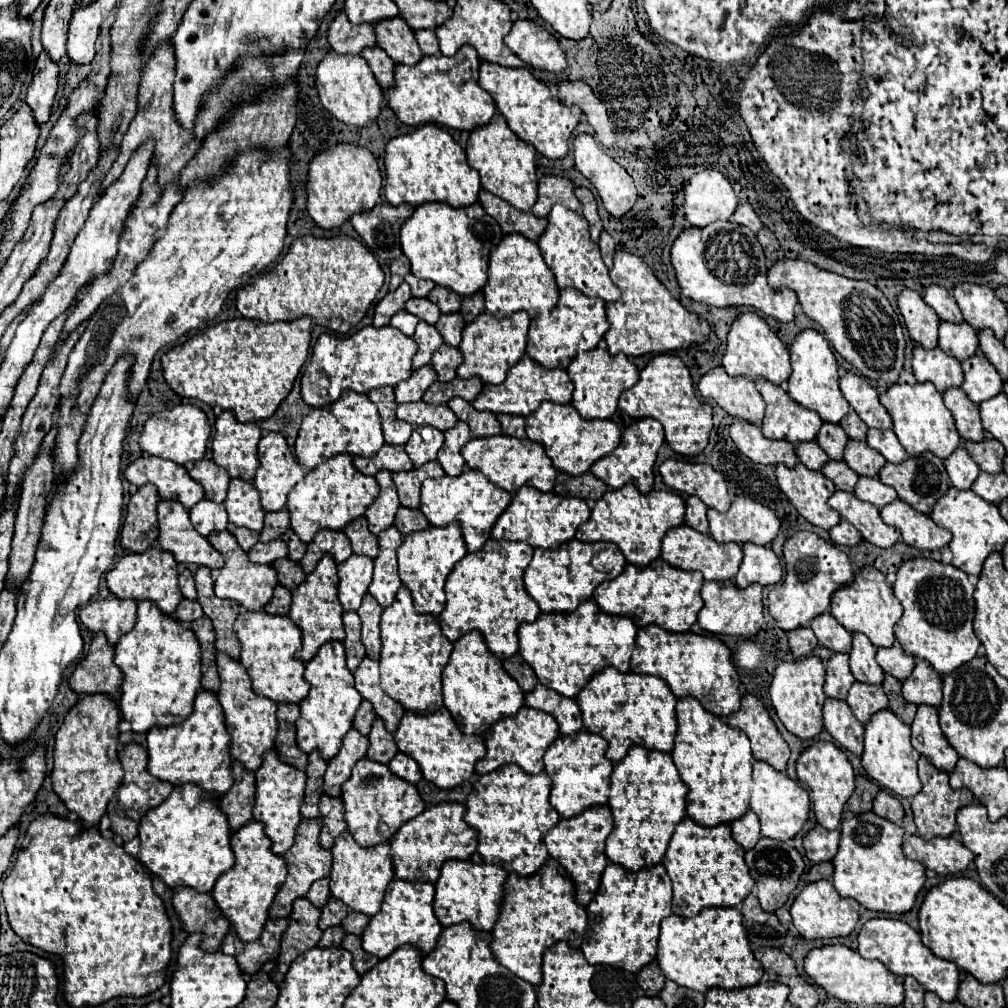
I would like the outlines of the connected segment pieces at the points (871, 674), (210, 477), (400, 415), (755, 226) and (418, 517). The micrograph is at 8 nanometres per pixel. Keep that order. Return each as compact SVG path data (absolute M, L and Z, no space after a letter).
M863 633L853 635L853 649L849 653L851 673L859 683L881 685L883 683L883 669L875 661L875 647Z
M201 459L195 463L195 467L189 471L189 475L197 483L201 483L201 487L205 491L205 499L215 501L215 503L225 501L229 477L223 467L217 467L211 459Z
M405 403L397 407L397 419L411 425L431 425L439 431L447 431L457 423L455 413L447 405L429 405L429 403Z
M741 203L733 215L733 221L739 223L739 225L745 225L749 227L753 233L759 233L759 229L763 227L761 219L757 217L757 213L753 211L753 207L749 203Z
M399 507L397 517L395 517L395 527L397 527L399 533L405 537L407 533L415 533L415 531L427 529L427 527L429 527L429 521L427 521L425 515L421 515L421 511L417 511L417 509Z

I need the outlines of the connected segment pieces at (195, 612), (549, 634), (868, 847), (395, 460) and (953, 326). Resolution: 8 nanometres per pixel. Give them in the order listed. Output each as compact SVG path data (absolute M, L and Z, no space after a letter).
M183 599L181 603L179 603L179 607L175 609L175 619L179 621L179 623L183 623L183 625L189 625L193 619L199 619L203 615L203 611L201 611L201 605L197 603L197 601L187 601L187 599Z
M583 601L575 613L541 613L537 621L521 625L519 653L533 667L541 685L565 697L575 697L587 681L605 667L615 667L621 673L627 673L635 637L637 627L629 617L605 615L595 601Z
M875 813L845 817L841 823L839 851L833 859L833 885L839 895L857 899L869 911L893 915L909 913L925 885L925 867L903 855L903 835L905 831L899 825Z
M383 445L377 451L377 455L369 457L369 459L367 457L353 457L353 465L363 475L375 475L381 469L391 471L391 473L413 469L413 463L411 463L409 455L405 453L403 445Z
M941 321L939 325L939 349L955 357L957 361L965 361L969 357L975 357L979 349L977 331L969 323L947 323Z

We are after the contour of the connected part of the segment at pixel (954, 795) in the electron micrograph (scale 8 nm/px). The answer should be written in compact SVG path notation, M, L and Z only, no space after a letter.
M925 757L919 759L919 779L923 783L921 793L917 793L911 801L913 807L913 817L917 825L917 833L923 839L933 839L933 837L947 837L955 831L955 815L961 807L973 803L973 795L965 789L953 791L949 785L949 775L945 771L935 769Z

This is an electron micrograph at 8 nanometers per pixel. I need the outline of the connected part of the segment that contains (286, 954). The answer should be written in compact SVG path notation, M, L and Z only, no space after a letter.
M301 897L293 903L293 913L289 917L289 927L281 937L281 951L277 957L277 969L273 971L273 981L277 985L283 983L283 977L289 969L289 965L293 963L293 959L301 953L305 953L307 949L315 947L317 941L321 939L323 931L317 927L319 923L319 909L309 903L309 899Z

